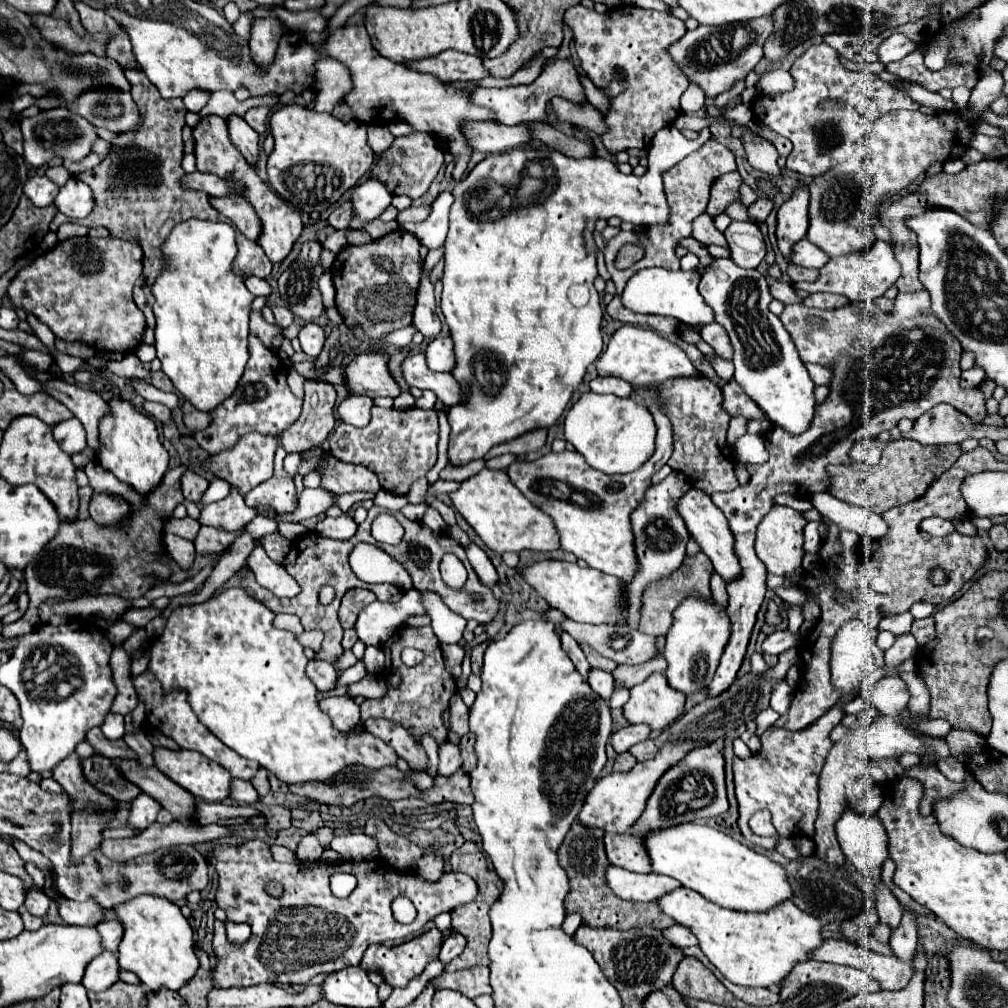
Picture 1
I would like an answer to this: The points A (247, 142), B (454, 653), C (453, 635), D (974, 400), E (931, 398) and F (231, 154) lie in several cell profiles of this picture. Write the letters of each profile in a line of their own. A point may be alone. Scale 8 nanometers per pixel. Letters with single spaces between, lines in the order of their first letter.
A
B
C
D E
F

